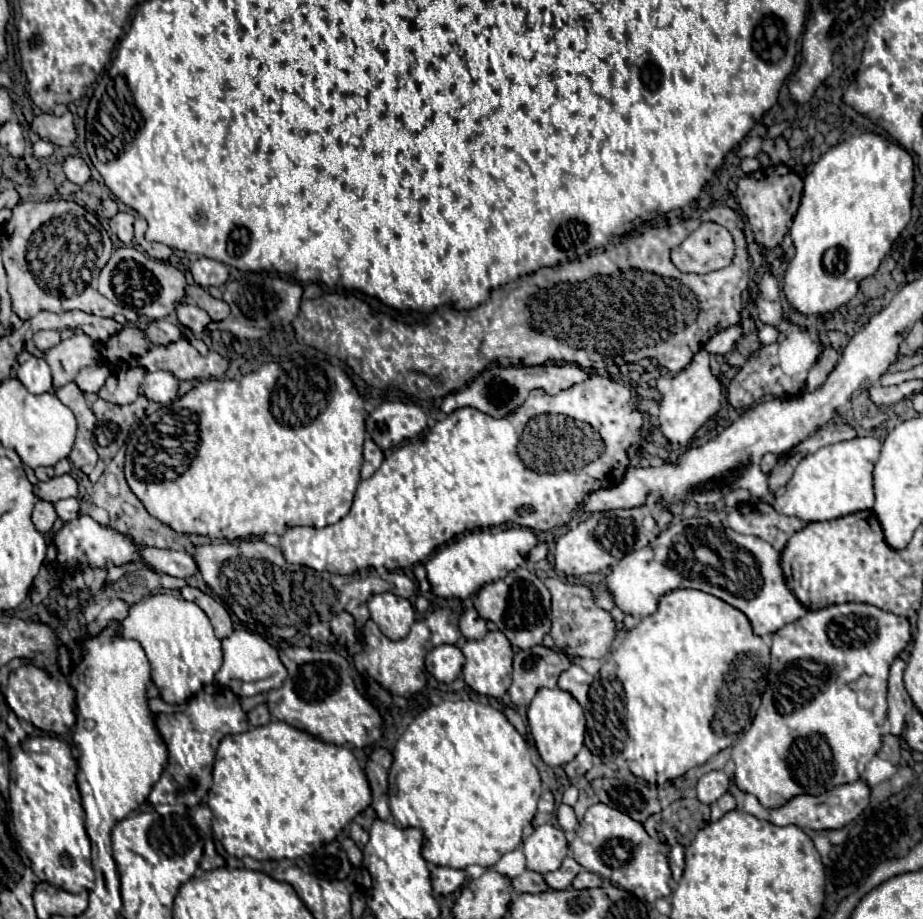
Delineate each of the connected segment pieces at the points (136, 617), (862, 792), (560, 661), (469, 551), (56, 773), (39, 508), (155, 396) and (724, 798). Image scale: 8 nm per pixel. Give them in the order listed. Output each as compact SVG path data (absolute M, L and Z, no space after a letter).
M154 594L132 604L128 616L120 622L118 634L142 644L152 666L152 682L158 686L160 698L166 704L186 702L202 686L210 684L222 666L220 640L214 636L208 616L194 602L172 594Z
M856 780L852 784L842 784L836 786L832 790L826 790L818 796L810 796L810 794L802 794L802 796L794 796L790 798L786 804L782 804L780 808L772 808L768 810L768 820L776 826L800 826L800 828L812 828L812 830L830 830L830 828L842 828L848 822L852 822L856 816L860 816L860 812L868 806L870 800L870 786L866 784L866 780Z
M546 646L520 650L514 656L510 700L516 706L528 706L540 688L556 688L558 676L570 666L568 656Z
M493 527L468 532L456 542L450 542L434 552L434 556L426 562L428 580L436 596L468 598L478 592L482 584L490 584L490 580L500 580L502 576L506 576L506 572L510 572L510 568L522 566L534 544L538 544L538 540L534 532L526 528L503 530Z
M52 736L24 740L20 752L10 761L9 804L16 841L30 858L34 874L48 884L88 900L95 887L95 874L88 852L90 838L84 828L76 770L76 760L64 740Z
M44 500L36 502L34 512L32 512L32 522L34 522L34 526L36 526L38 532L48 534L52 530L52 524L54 524L56 518L58 518L58 514L54 510L54 504L44 502Z
M164 370L148 372L142 380L140 392L148 400L154 400L154 402L166 406L178 398L178 380L174 376L170 376L170 372L164 372Z
M722 794L714 804L712 804L712 820L722 818L726 812L732 812L736 808L736 800L732 798L732 794Z

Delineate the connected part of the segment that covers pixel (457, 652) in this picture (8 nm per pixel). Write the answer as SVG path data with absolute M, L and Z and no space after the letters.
M442 644L428 652L426 670L440 682L454 682L462 672L464 656L462 650L454 644Z

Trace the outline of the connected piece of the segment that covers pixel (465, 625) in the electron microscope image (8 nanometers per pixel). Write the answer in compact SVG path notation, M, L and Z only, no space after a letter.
M468 608L458 616L458 628L460 634L468 640L480 640L488 632L486 622L478 616L478 612L474 612L474 608Z

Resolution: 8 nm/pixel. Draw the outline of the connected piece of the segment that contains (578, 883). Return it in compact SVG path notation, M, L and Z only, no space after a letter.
M582 870L582 872L572 880L572 888L576 888L576 890L598 888L598 886L602 886L602 884L604 884L604 880L602 880L600 876L594 876L592 872L586 872L586 870Z

